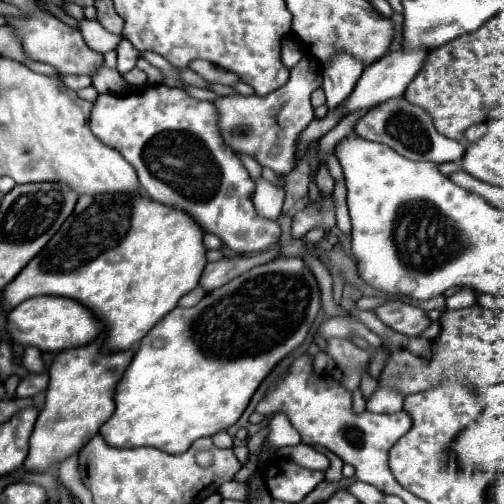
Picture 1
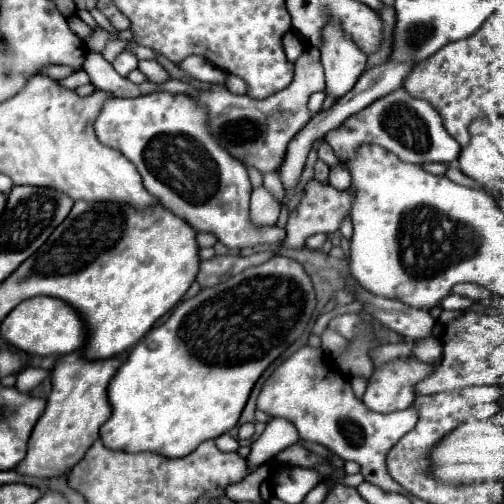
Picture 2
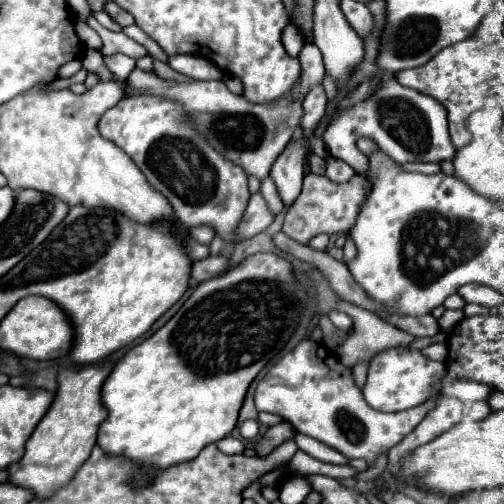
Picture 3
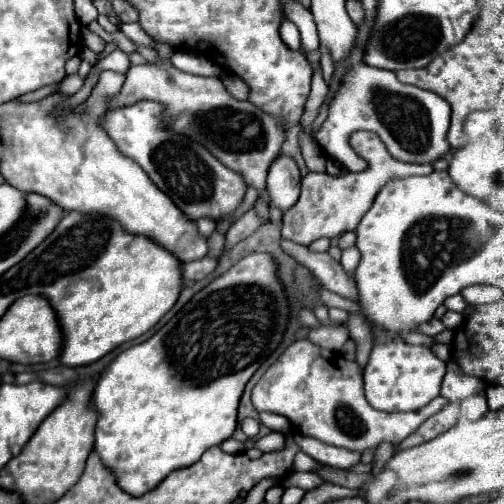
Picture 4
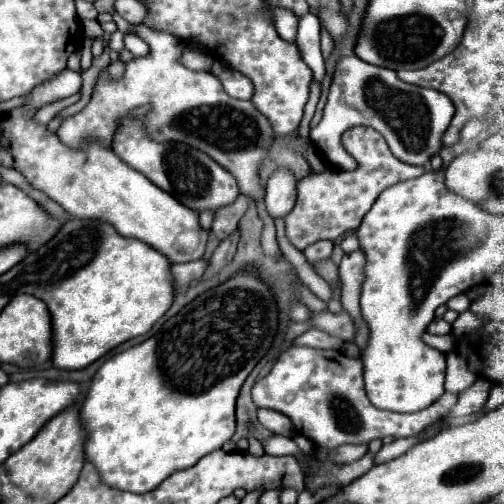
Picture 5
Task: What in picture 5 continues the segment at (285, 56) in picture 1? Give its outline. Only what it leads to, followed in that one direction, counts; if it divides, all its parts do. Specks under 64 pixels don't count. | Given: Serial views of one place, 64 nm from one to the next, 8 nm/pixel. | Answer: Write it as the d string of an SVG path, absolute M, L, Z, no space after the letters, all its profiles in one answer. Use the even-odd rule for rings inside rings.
M272 8L272 16L274 16L274 26L279 36L288 42L295 42L298 16L284 8Z

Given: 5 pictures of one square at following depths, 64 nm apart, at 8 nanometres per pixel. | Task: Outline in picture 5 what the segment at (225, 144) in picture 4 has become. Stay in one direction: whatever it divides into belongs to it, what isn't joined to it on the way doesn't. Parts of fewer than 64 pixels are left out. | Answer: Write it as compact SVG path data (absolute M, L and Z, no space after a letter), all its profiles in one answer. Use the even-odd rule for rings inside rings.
M144 24L136 27L137 35L150 46L150 54L144 58L136 58L126 64L126 74L122 80L112 82L104 72L100 74L92 100L88 106L72 118L66 118L58 130L60 140L70 148L80 148L88 138L100 140L104 144L112 144L114 128L118 128L118 120L132 108L152 104L152 110L146 116L146 130L154 140L174 140L190 144L212 156L220 166L234 174L238 180L240 192L250 194L256 202L256 210L260 220L264 222L261 246L264 254L279 256L280 248L276 238L275 224L264 204L264 188L260 184L260 166L270 150L270 132L272 126L260 114L252 102L242 102L230 98L220 80L208 72L194 72L184 68L178 58L186 44L176 40L176 36L168 32L156 32Z

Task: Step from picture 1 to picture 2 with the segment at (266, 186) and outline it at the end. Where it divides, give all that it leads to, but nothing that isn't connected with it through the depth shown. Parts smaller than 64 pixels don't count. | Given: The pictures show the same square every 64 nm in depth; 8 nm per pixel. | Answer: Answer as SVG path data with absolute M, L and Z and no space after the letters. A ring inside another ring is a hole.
M264 186L252 190L252 202L250 202L250 216L256 226L270 226L276 224L280 214L280 202L268 192Z

